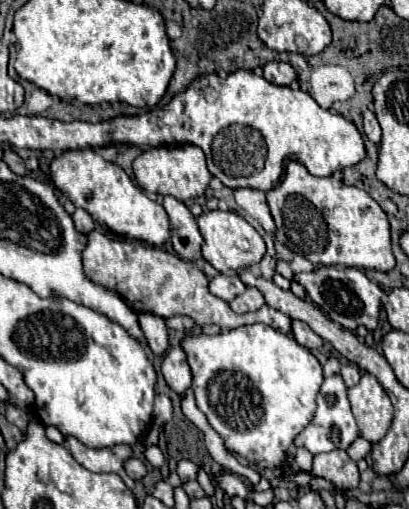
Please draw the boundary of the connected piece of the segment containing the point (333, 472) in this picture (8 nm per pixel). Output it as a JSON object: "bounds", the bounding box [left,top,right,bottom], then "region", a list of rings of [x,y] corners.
{"bounds":[312,449,360,489],"region":[[[342,449],[314,455],[312,473],[332,481],[334,485],[338,485],[342,489],[356,489],[358,481],[360,481],[360,473],[358,473],[356,463]]]}

